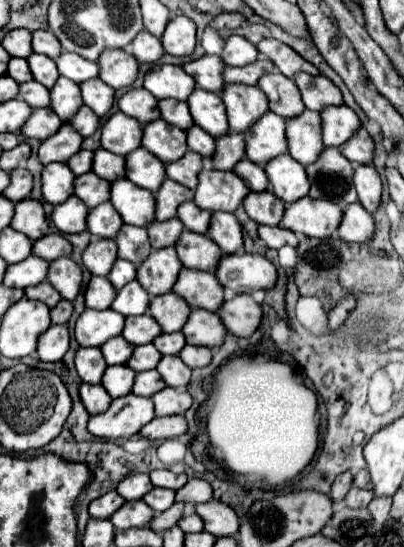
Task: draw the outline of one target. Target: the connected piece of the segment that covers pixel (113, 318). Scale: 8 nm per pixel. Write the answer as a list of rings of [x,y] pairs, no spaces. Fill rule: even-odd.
[[[87,308],[75,326],[75,338],[79,346],[103,346],[109,338],[115,338],[125,328],[125,316],[113,310],[91,310]]]

